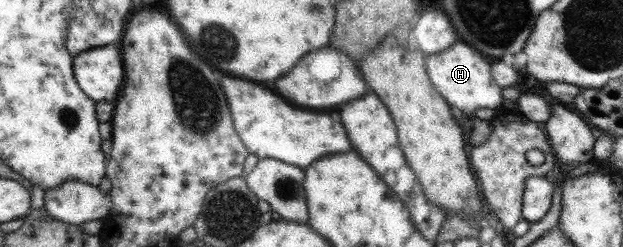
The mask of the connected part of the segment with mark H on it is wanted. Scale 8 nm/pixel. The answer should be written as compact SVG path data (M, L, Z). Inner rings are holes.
M453 43L447 51L429 55L425 60L428 78L448 105L457 107L465 115L474 114L476 109L497 109L502 102L501 88L489 73L489 61L463 43Z

